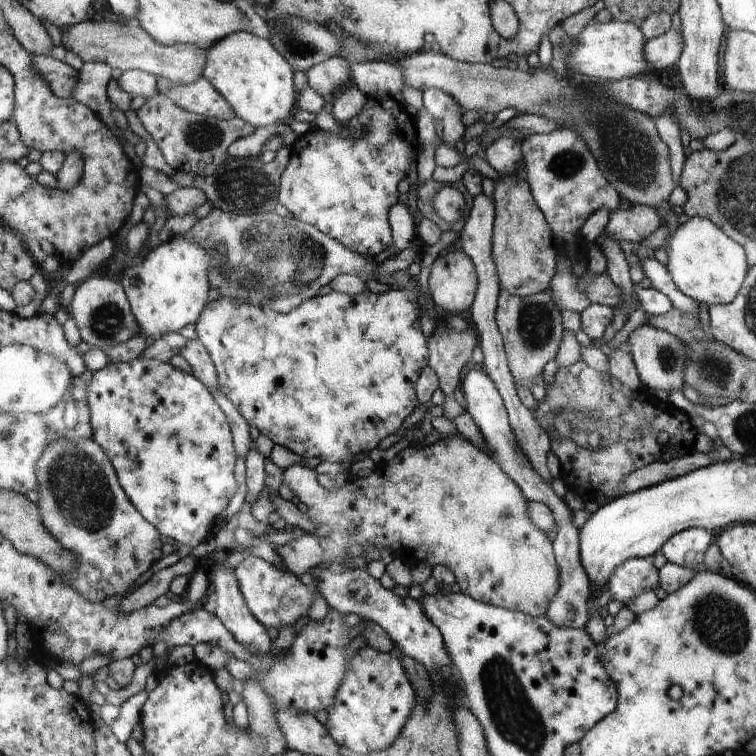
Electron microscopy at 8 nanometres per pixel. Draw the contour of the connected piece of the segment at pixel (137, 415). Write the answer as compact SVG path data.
M139 357L129 363L112 363L109 361L104 368L94 372L89 384L88 401L89 411L92 415L93 439L109 455L113 467L117 471L117 477L120 479L121 486L125 493L129 495L133 505L163 535L166 535L166 538L172 538L172 540L176 540L179 544L187 544L191 547L196 547L201 542L204 542L204 540L208 540L212 524L216 522L216 518L228 506L230 498L236 492L236 480L234 480L234 474L232 474L234 458L236 458L236 454L234 454L235 446L232 446L233 434L230 434L231 428L228 428L229 421L226 418L226 414L219 406L217 399L213 397L209 387L194 375L186 374L185 371L173 367L170 363L161 363L154 359Z

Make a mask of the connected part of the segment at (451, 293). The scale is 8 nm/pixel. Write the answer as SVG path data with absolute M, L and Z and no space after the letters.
M450 247L432 265L428 280L432 302L452 314L468 310L479 286L476 273L473 259L460 247Z

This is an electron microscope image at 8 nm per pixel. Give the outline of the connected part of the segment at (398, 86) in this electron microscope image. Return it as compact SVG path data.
M391 60L355 63L349 68L352 84L367 97L376 93L396 94L406 85L400 69Z

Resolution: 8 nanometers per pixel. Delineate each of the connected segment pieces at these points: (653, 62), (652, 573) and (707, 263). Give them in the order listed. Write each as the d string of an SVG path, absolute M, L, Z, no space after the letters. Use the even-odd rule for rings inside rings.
M670 28L658 38L646 40L645 60L648 62L651 71L671 68L673 65L677 65L682 50L682 33Z
M634 557L618 566L609 582L613 600L624 606L642 593L654 591L661 586L660 570L654 566L653 557Z
M692 217L679 224L665 244L668 254L667 268L678 290L687 297L704 304L728 304L741 290L749 272L745 247L716 226L710 219Z

